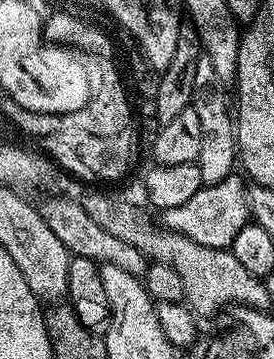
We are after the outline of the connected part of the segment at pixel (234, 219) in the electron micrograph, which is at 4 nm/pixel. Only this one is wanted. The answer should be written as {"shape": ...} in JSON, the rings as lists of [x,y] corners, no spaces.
{"shape":[[[239,175],[204,185],[197,191],[197,195],[192,195],[186,203],[181,203],[181,207],[162,210],[161,217],[164,229],[174,229],[176,233],[185,235],[201,247],[230,249],[233,239],[237,239],[237,231],[241,231],[241,227],[251,221],[251,212],[247,206],[247,185]]]}

